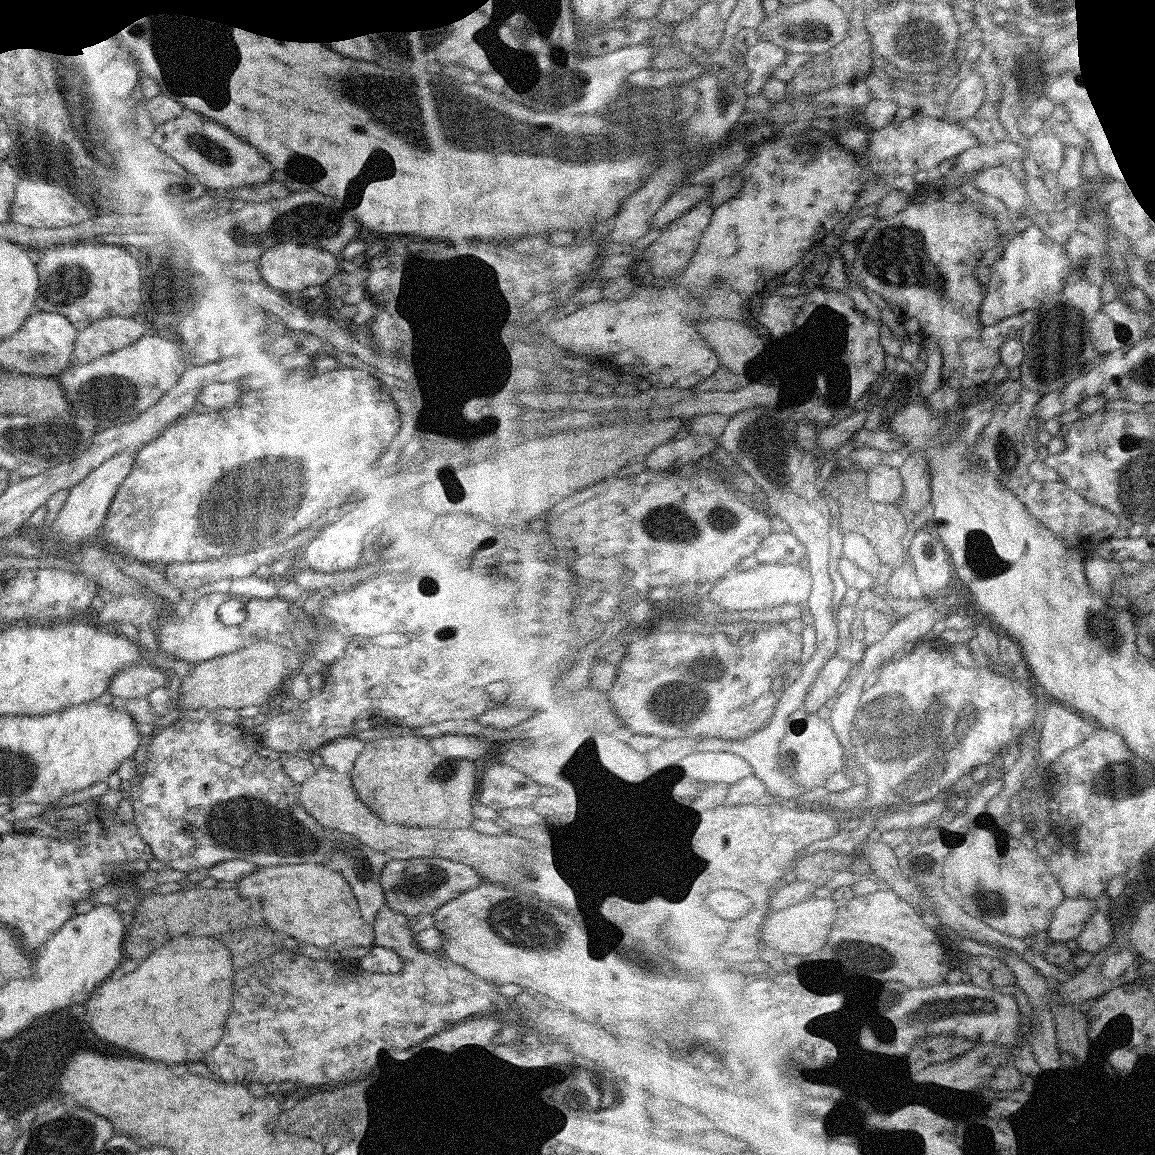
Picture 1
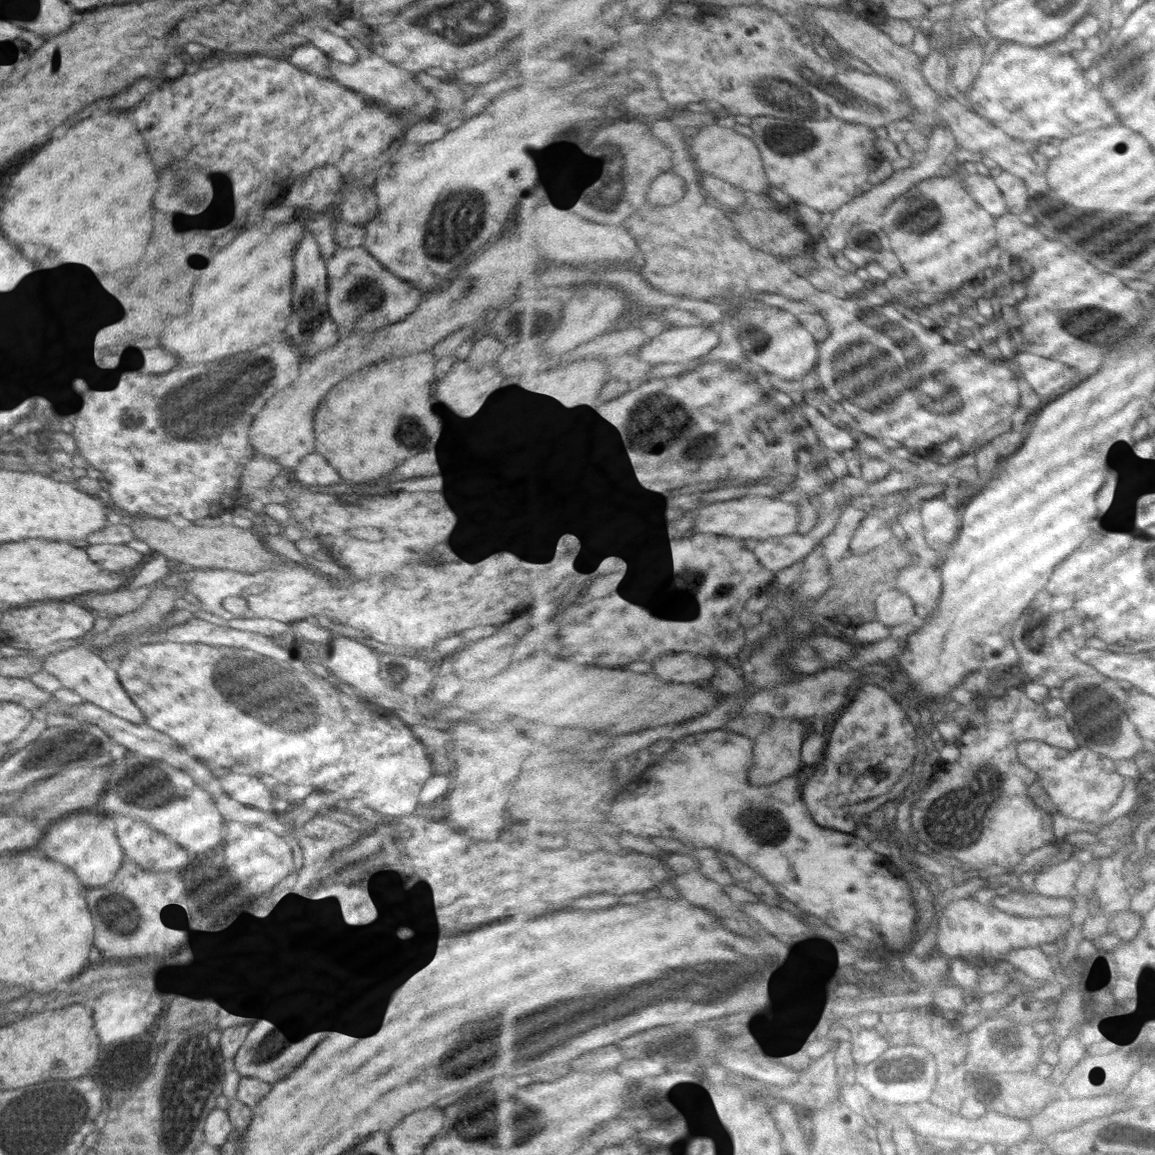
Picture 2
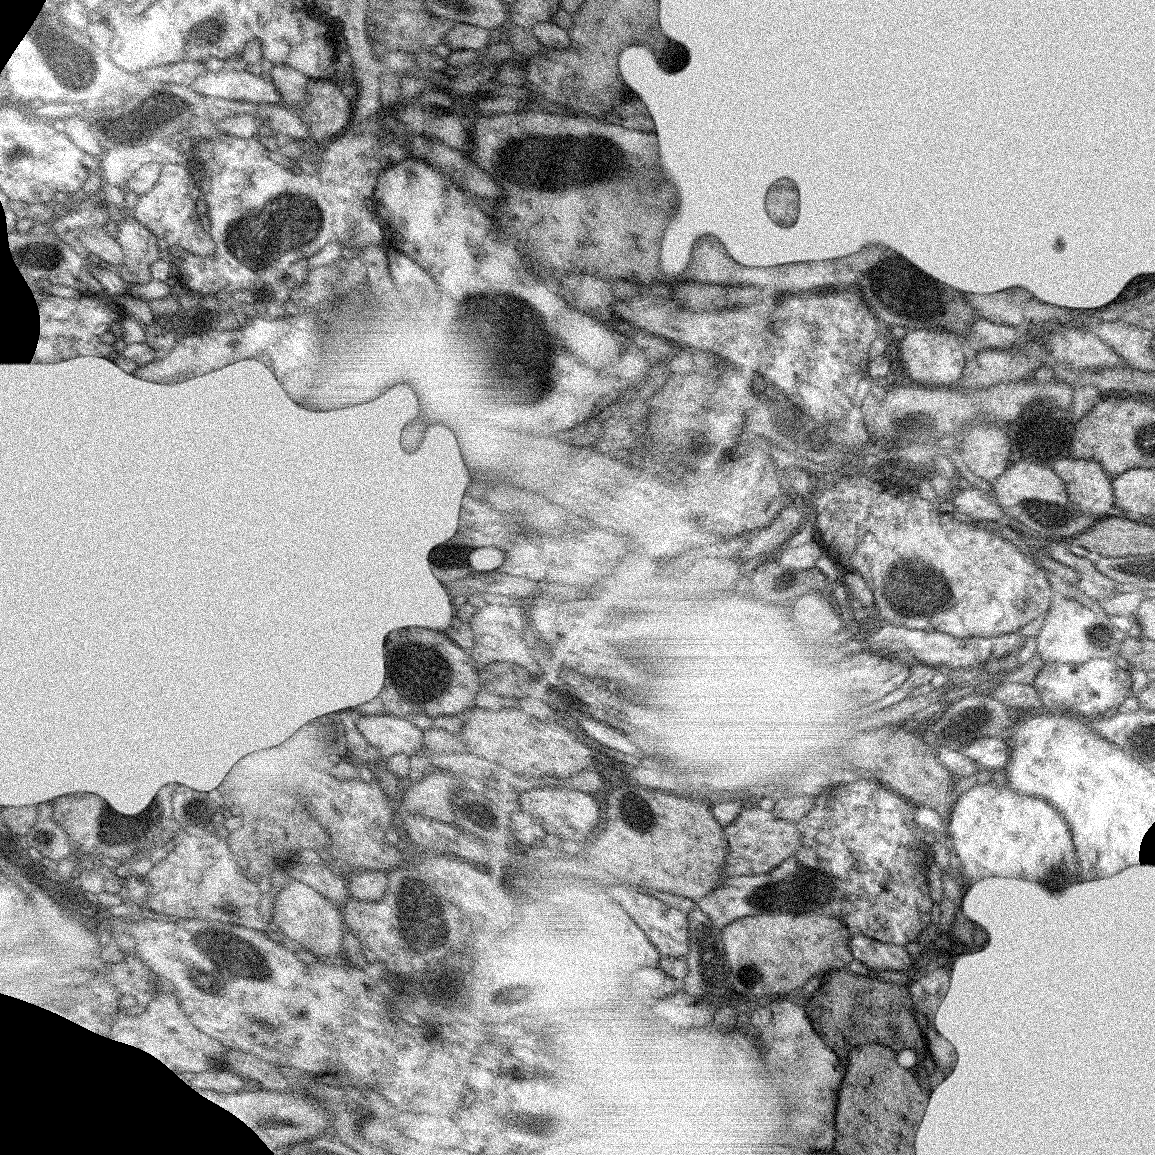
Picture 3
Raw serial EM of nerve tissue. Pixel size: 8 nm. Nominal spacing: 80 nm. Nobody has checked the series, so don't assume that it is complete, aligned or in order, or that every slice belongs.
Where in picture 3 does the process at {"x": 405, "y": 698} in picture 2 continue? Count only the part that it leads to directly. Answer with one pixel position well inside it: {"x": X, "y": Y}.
{"x": 819, "y": 625}

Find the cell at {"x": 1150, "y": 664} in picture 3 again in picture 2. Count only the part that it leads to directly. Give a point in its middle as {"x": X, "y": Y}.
{"x": 21, "y": 667}

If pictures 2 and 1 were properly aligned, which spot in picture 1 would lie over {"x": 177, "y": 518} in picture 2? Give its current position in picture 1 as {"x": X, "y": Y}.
{"x": 199, "y": 721}

